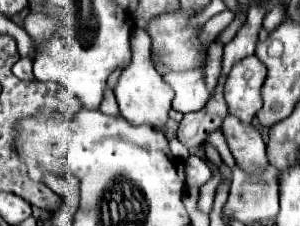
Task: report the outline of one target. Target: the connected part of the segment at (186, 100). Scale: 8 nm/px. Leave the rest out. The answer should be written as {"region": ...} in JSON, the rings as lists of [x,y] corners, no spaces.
{"region":[[[179,72],[179,74],[165,74],[163,80],[175,90],[173,98],[173,110],[177,112],[195,112],[201,110],[203,104],[209,100],[209,92],[203,82],[203,72]]]}

